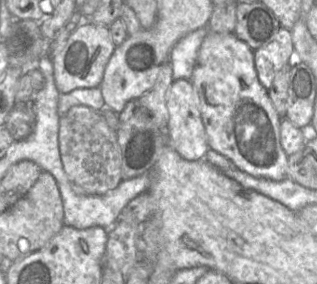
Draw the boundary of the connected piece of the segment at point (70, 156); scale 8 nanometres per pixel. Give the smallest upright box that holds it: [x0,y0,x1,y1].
[58,105,123,195]

